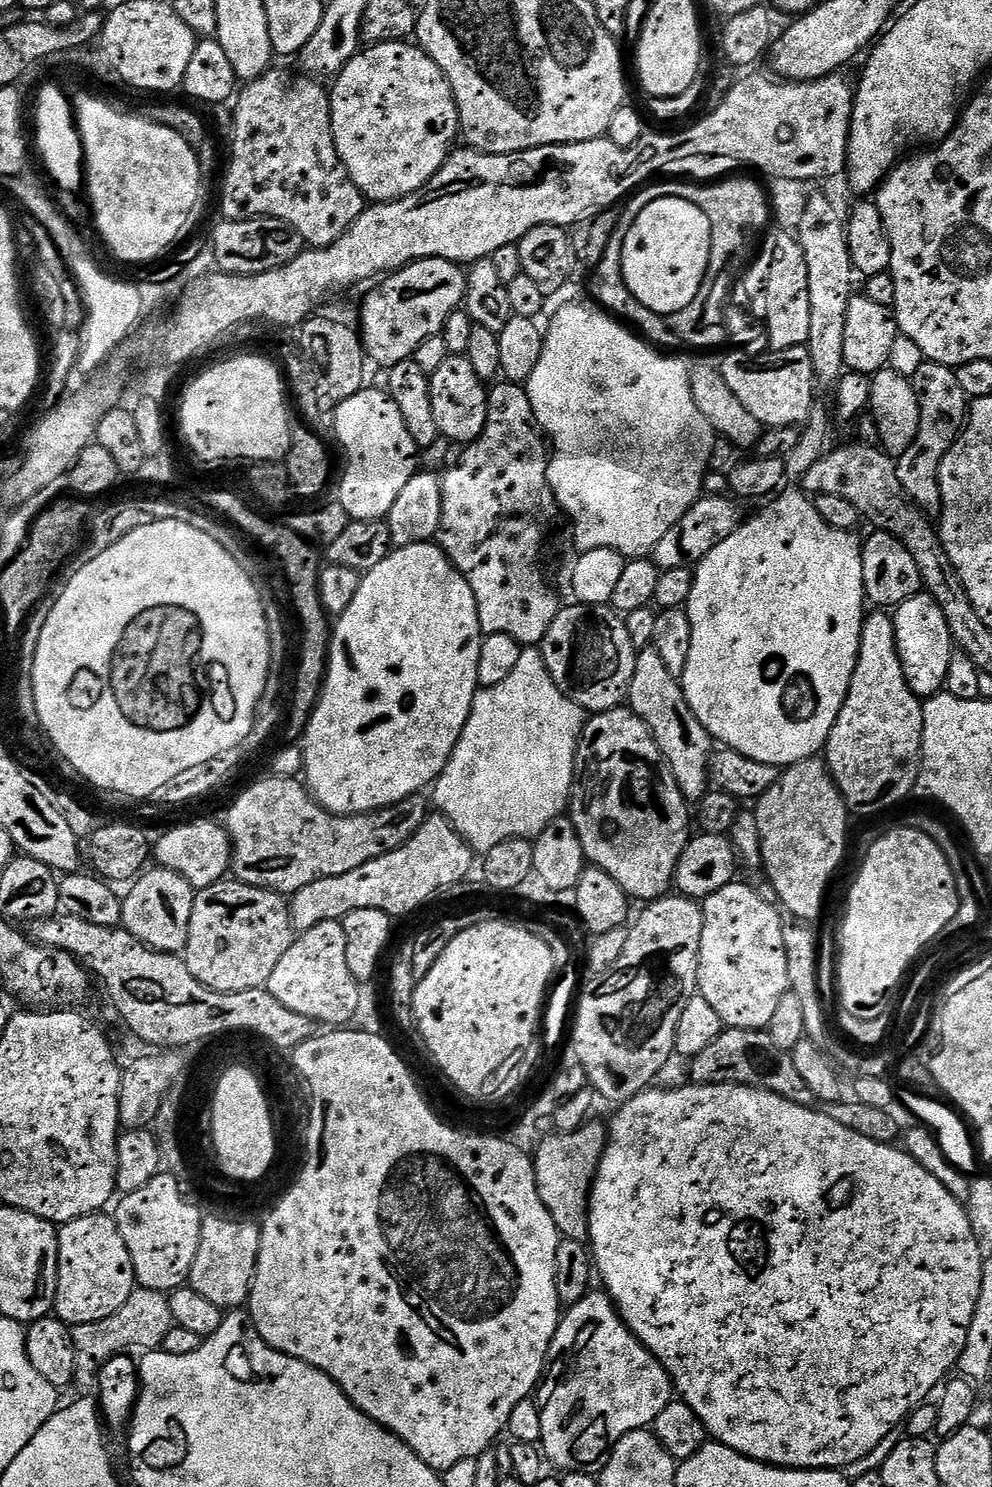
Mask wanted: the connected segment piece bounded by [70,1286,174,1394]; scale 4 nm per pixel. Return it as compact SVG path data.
M139 1286L130 1294L126 1306L110 1318L98 1322L71 1325L72 1341L76 1347L75 1387L80 1387L84 1391L81 1393L84 1394L95 1393L100 1368L108 1360L132 1350L128 1348L159 1349L164 1343L166 1334L170 1334L173 1326L168 1296L165 1293L146 1290Z

